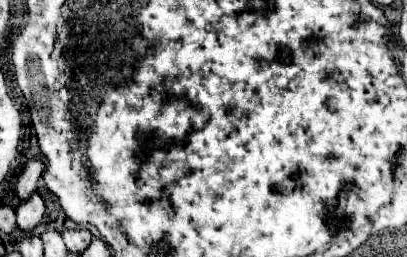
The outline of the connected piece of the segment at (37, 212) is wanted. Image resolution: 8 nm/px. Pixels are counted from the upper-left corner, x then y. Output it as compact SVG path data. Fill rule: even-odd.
M38 192L30 196L30 200L24 200L16 208L16 218L18 218L18 228L20 230L32 230L42 222L44 216L44 200Z

